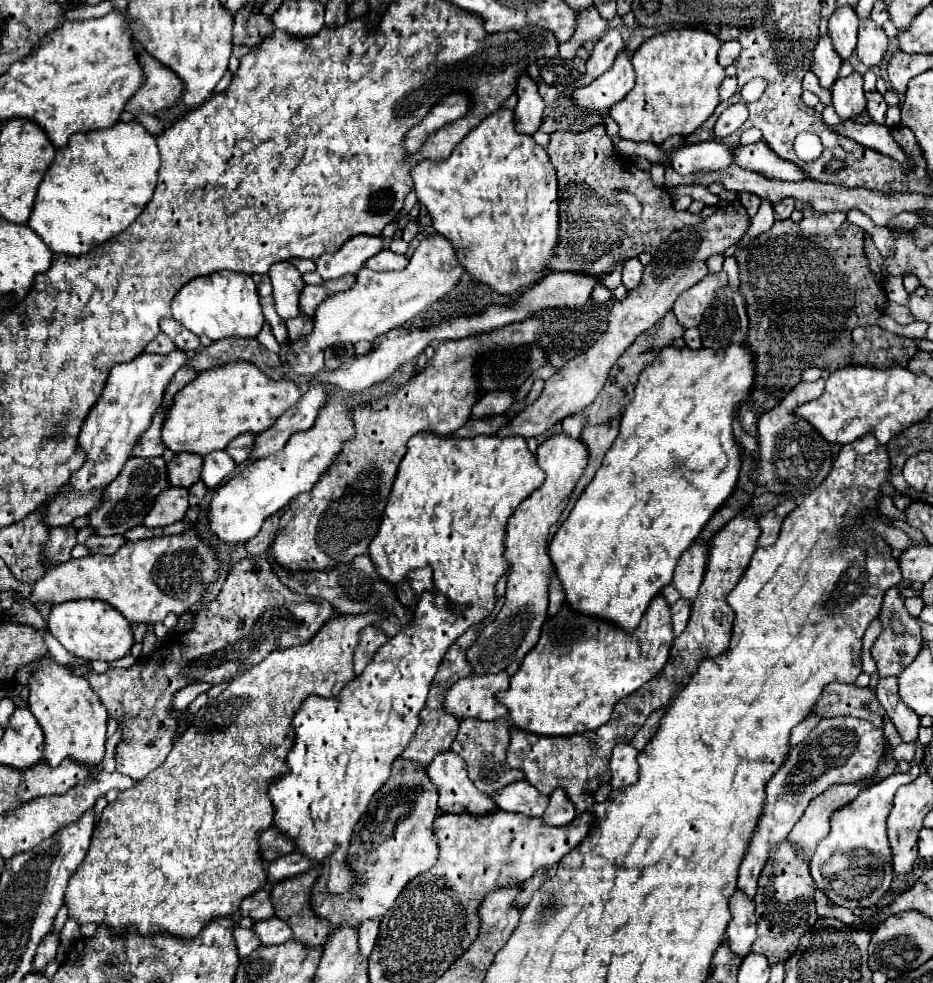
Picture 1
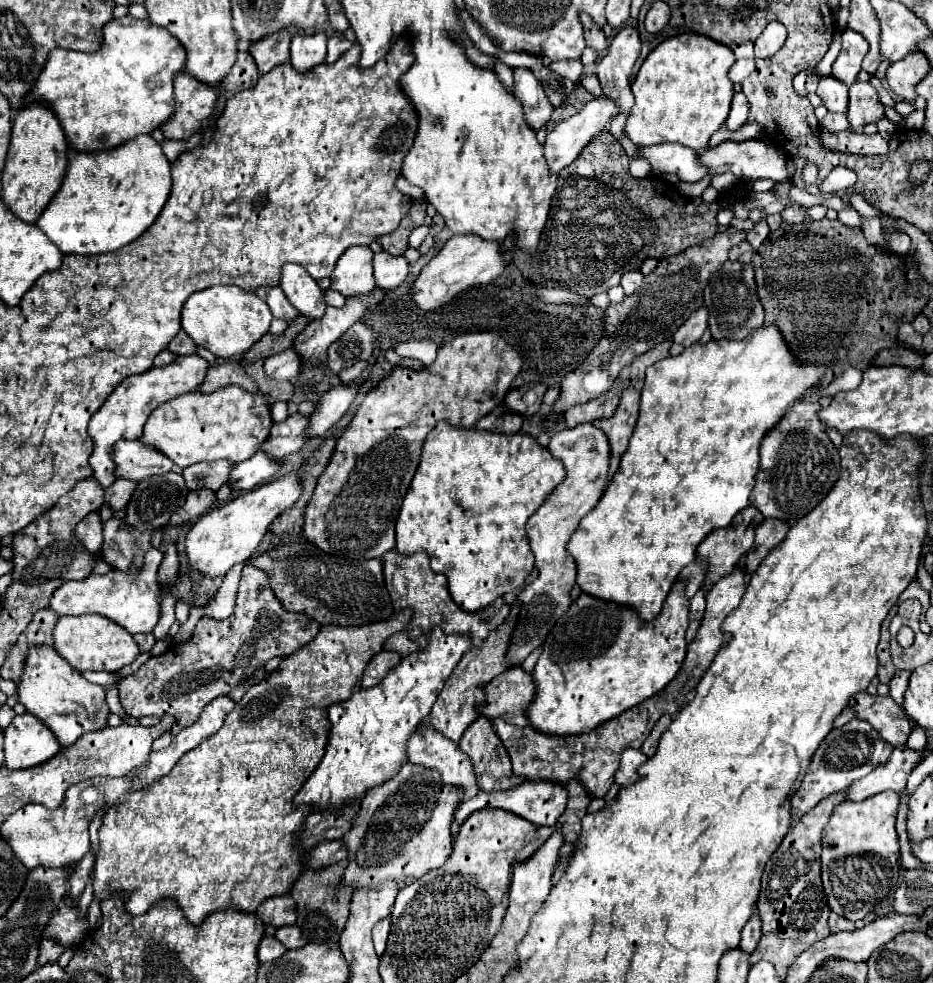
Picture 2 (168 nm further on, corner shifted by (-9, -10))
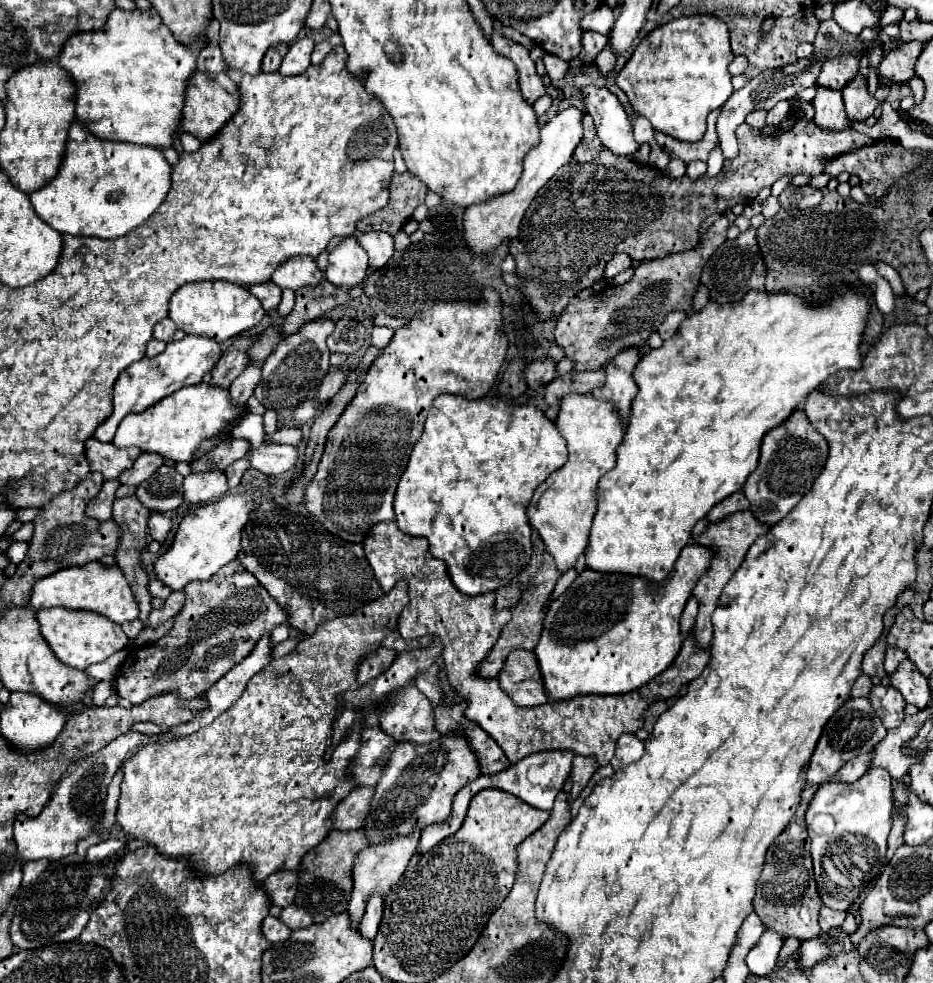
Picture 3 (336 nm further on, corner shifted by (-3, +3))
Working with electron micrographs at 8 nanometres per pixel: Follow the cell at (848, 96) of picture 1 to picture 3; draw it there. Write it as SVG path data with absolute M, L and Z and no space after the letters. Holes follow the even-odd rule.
M856 74L844 86L842 96L844 96L846 114L848 114L848 118L854 118L854 120L866 120L868 116L872 116L872 112L878 106L878 100L868 92L864 74Z

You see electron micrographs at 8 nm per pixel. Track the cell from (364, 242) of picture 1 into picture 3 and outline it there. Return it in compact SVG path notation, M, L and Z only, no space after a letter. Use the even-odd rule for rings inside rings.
M346 236L328 256L326 280L340 288L354 288L364 282L368 274L366 250L354 236Z

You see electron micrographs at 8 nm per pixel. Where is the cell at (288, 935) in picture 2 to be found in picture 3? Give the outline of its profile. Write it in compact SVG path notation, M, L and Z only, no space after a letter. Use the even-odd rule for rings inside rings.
M288 906L286 910L282 910L280 920L290 928L290 930L298 930L298 928L306 928L312 924L312 916L308 912L304 912L298 906Z

